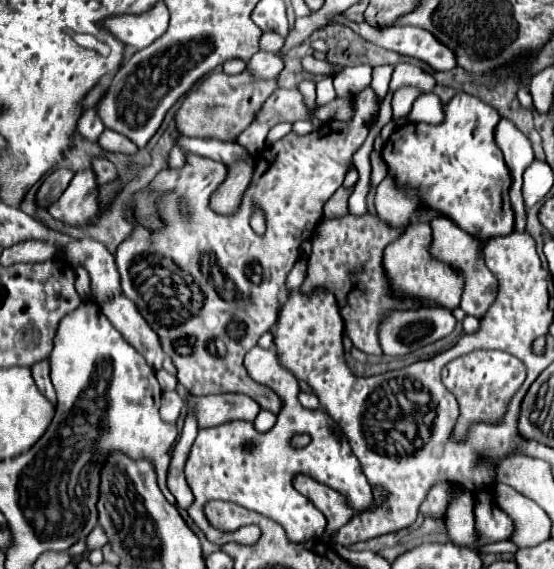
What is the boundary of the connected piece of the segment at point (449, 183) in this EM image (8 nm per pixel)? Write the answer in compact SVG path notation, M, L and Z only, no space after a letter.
M458 93L450 99L450 103L444 103L444 119L442 123L438 125L428 125L428 123L406 123L406 125L400 125L394 129L394 133L390 135L386 147L382 149L382 159L386 161L388 165L388 175L390 179L400 187L400 189L406 189L406 191L416 191L418 193L418 207L420 209L432 209L432 211L438 211L442 217L450 219L454 225L458 225L462 231L466 231L468 235L472 235L474 239L478 241L488 241L492 237L500 237L500 235L508 235L514 231L514 211L510 207L510 199L508 199L508 189L510 189L510 169L506 167L506 161L500 153L500 149L496 147L494 143L494 125L500 121L500 115L494 107L482 103L478 97L472 97L468 93Z

